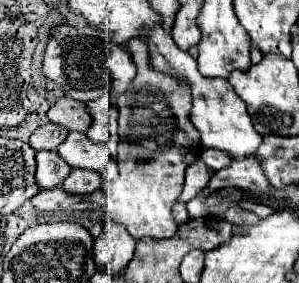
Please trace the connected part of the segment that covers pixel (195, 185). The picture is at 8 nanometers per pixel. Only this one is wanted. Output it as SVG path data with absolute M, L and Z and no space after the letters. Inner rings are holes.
M202 159L194 161L186 169L186 183L184 183L184 191L180 195L180 201L194 199L202 189L208 187L208 181L210 181L210 173L208 173L206 163L202 163Z

